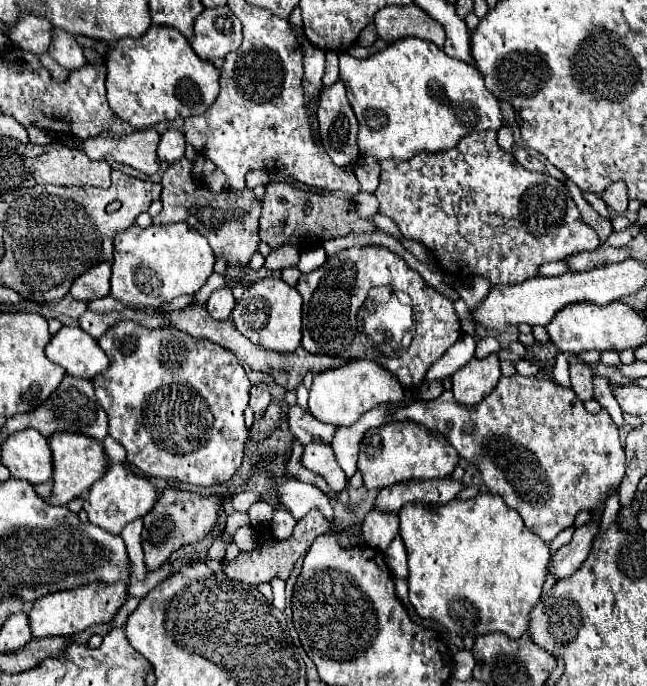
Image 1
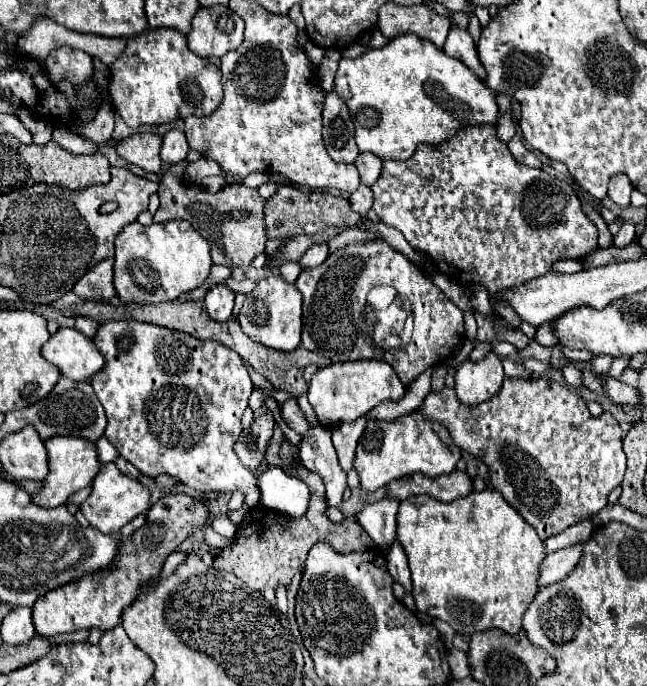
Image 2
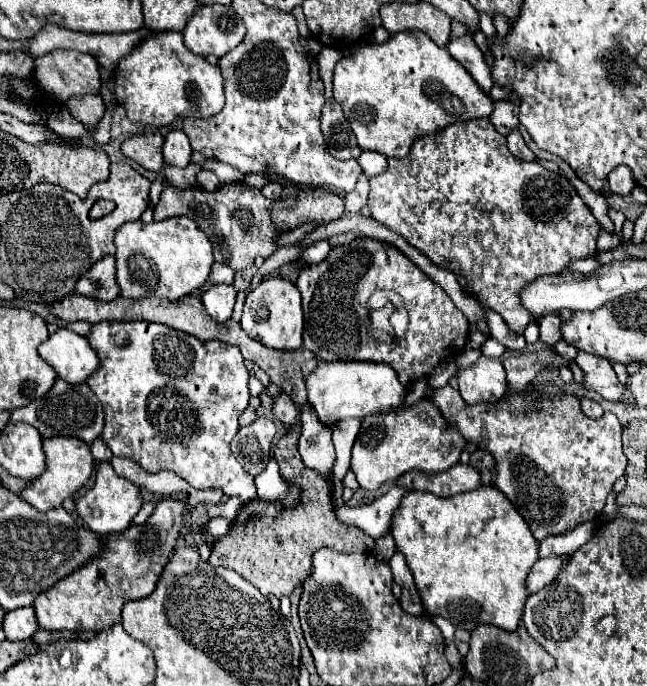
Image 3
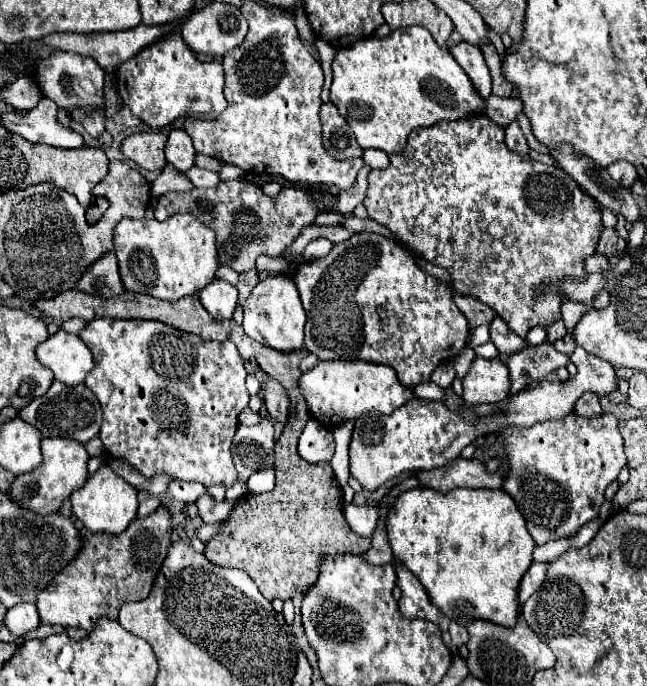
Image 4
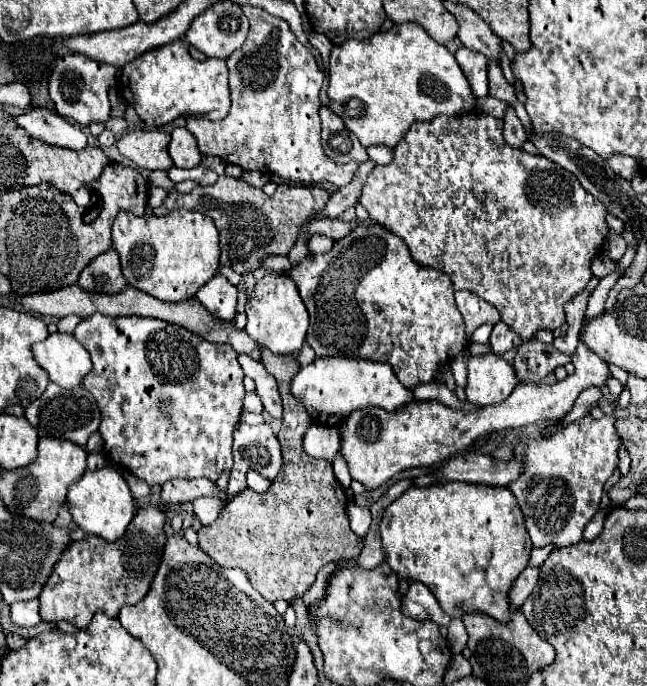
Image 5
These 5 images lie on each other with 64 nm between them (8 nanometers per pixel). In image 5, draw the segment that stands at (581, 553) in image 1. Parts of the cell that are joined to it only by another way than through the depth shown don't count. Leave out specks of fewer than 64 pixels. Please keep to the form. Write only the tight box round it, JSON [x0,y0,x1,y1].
[510,568,538,610]

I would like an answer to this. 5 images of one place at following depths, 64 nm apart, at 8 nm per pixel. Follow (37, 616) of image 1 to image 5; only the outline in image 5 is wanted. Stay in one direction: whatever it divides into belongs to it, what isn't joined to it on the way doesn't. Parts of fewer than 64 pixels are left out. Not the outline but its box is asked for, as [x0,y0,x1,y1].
[40,504,164,628]

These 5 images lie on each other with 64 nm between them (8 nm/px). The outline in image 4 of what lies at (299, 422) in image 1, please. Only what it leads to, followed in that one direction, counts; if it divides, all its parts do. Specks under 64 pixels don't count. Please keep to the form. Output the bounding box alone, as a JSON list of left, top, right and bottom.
[244,360,290,422]

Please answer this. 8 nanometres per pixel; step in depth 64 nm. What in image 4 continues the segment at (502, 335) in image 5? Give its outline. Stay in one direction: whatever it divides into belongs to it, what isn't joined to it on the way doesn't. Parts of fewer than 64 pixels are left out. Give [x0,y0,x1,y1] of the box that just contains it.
[490,316,526,354]

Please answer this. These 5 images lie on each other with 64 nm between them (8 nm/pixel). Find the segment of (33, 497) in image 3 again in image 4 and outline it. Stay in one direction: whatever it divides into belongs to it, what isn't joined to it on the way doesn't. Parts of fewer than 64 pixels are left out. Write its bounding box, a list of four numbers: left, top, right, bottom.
[8,438,88,516]

